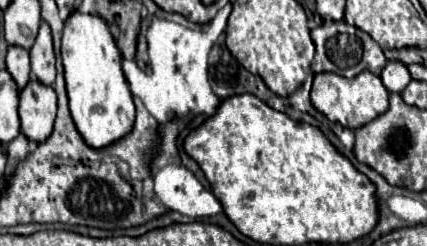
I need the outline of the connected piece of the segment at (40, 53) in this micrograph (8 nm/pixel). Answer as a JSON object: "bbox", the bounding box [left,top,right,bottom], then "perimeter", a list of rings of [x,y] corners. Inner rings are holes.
{"bbox":[30,22,56,86],"perimeter":[[[46,22],[40,24],[36,42],[30,48],[30,62],[32,62],[32,78],[44,86],[52,86],[56,80],[56,66],[54,66],[50,26]]]}

